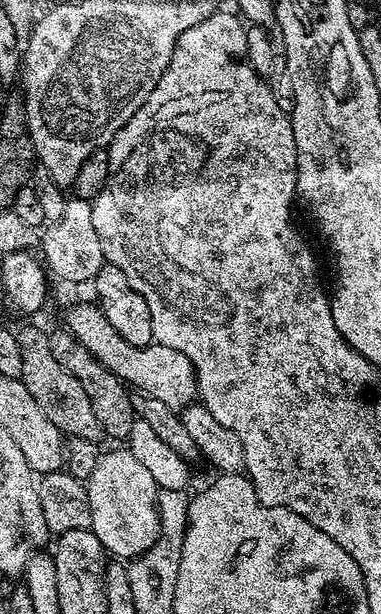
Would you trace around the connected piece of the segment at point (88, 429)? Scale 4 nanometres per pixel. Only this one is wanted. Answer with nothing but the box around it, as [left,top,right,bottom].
[17,325,103,442]

